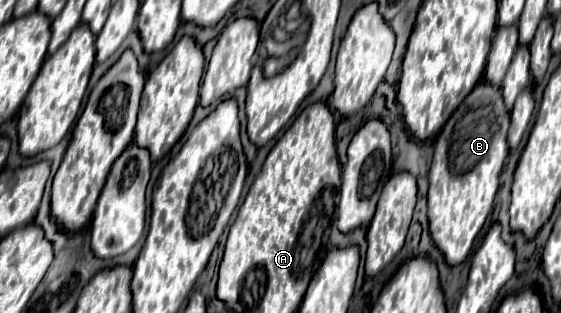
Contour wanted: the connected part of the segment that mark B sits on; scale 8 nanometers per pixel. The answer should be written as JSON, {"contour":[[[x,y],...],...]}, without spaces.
{"contour":[[[479,82],[467,94],[465,102],[451,114],[435,140],[433,162],[429,168],[427,218],[431,238],[449,266],[457,266],[469,256],[473,240],[493,208],[499,174],[509,152],[507,128],[509,112],[503,104],[501,90],[489,82]]]}

